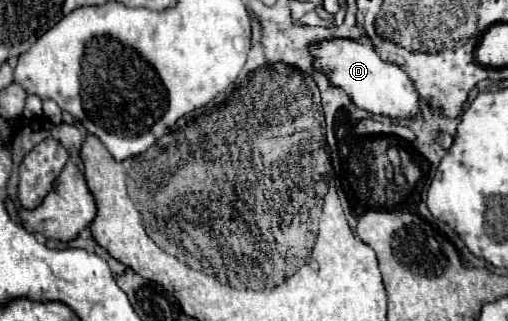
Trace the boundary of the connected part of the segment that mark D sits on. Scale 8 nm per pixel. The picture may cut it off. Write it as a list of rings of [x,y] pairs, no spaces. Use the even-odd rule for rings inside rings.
[[[368,37],[324,39],[318,43],[310,43],[308,53],[312,57],[314,69],[326,73],[330,85],[342,89],[356,107],[360,107],[368,113],[398,117],[398,119],[410,119],[418,113],[420,97],[418,97],[412,81],[406,77],[406,73],[402,69],[398,69],[392,63],[382,61],[374,53]]]

